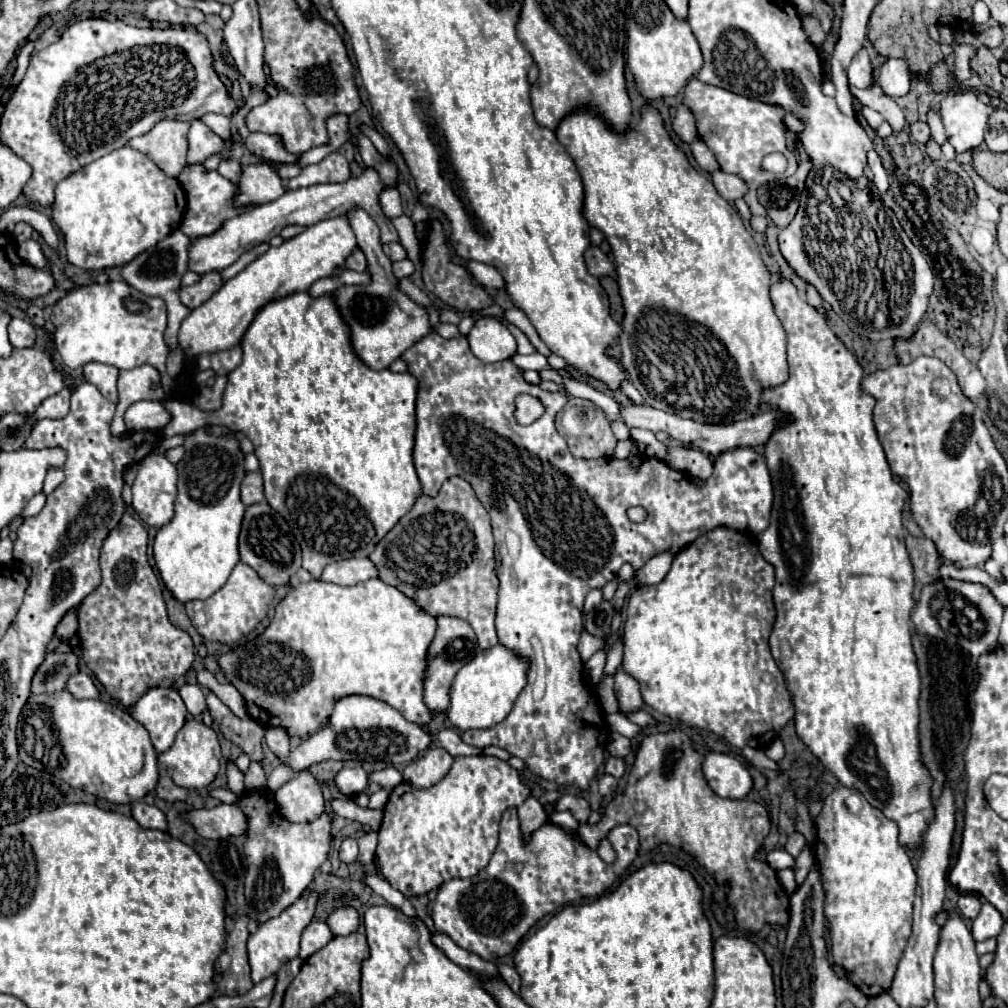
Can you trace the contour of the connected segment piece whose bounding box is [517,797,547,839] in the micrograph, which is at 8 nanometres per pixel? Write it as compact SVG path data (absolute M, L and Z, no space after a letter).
M529 797L517 811L519 811L521 829L523 829L525 839L529 839L531 831L539 829L547 821L547 813L543 811L543 805L535 797Z

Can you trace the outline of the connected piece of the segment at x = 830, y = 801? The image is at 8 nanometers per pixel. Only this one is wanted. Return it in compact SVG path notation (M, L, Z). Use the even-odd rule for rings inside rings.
M839 785L825 797L825 805L815 819L815 859L821 867L835 965L847 971L855 987L873 997L889 989L911 935L917 873L909 851L899 843L897 823L869 803L857 815L849 813L845 807L849 791L849 787Z

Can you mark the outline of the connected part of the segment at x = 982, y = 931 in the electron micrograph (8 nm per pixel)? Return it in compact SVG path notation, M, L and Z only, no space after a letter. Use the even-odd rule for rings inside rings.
M983 903L981 913L977 915L977 919L971 923L971 935L975 941L985 941L989 937L997 937L1003 929L1003 917L1001 913L991 905L991 903Z

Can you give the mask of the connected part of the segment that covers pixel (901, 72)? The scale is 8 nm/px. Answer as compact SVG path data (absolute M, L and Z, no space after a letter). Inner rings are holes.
M887 59L883 67L879 69L875 81L881 85L885 95L889 97L901 97L909 93L911 83L911 71L905 59Z

